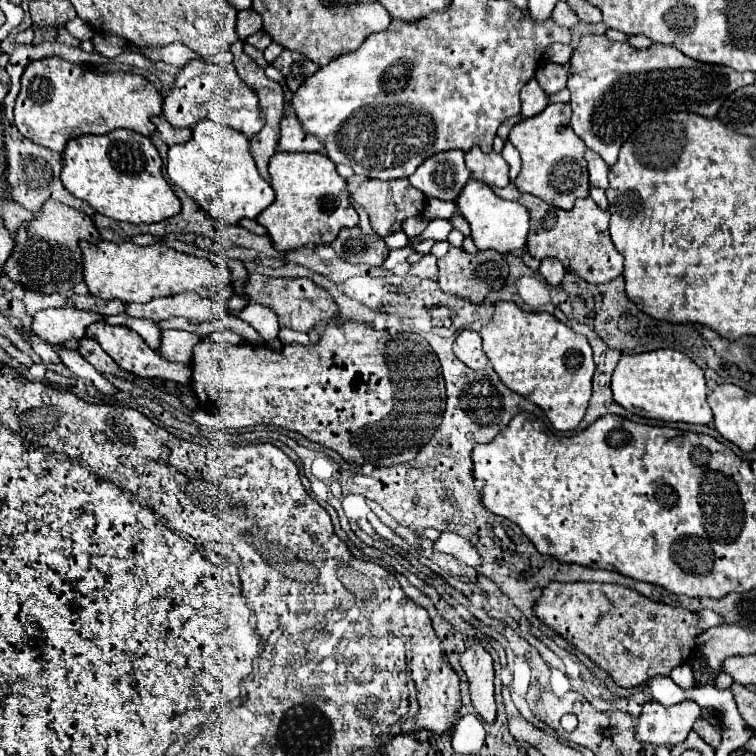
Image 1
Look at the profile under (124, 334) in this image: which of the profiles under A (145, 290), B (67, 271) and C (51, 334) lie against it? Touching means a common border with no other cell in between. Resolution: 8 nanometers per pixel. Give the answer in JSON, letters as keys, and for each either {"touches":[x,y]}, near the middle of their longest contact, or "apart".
{"A":"apart","B":"apart","C":{"touches":[90,324]}}

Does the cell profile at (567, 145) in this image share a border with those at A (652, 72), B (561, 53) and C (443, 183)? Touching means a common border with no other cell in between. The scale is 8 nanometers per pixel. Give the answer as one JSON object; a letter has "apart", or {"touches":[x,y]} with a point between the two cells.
{"A":{"touches":[573,129]},"B":"apart","C":"apart"}

